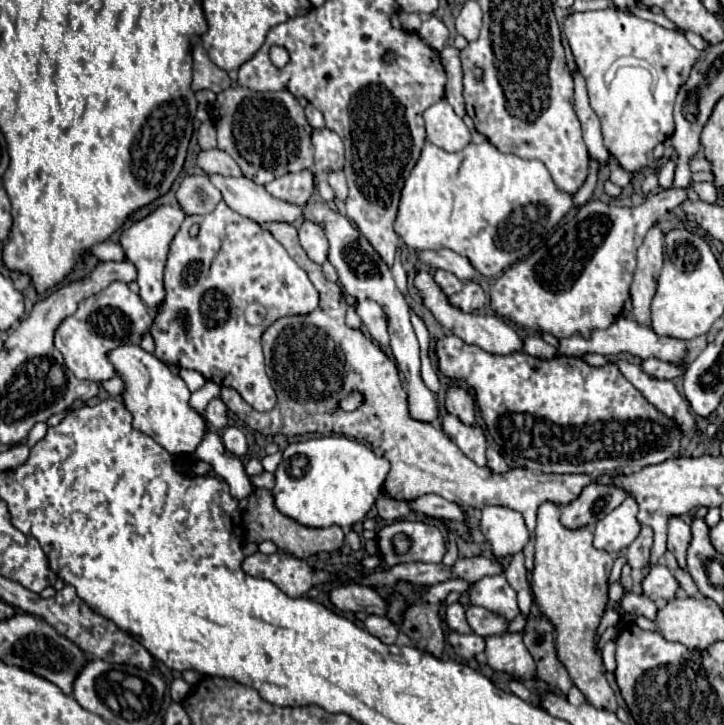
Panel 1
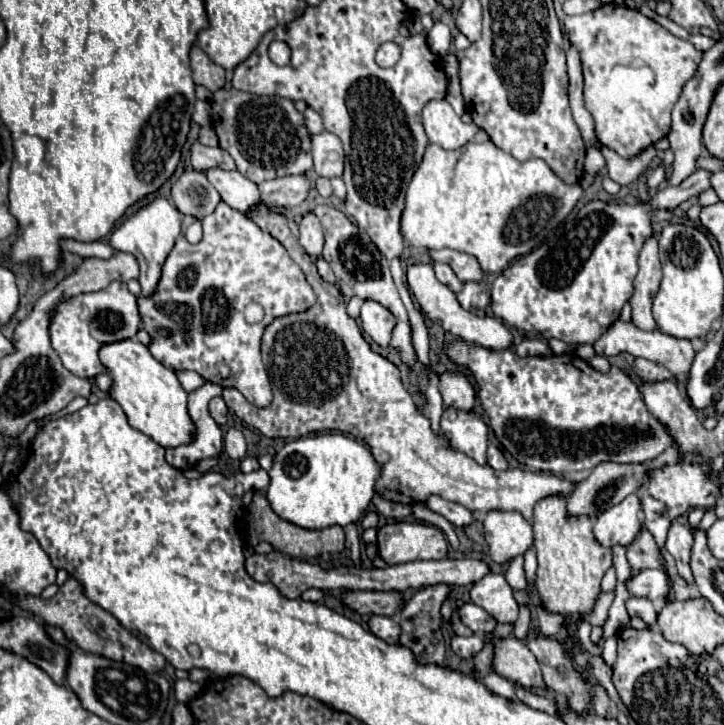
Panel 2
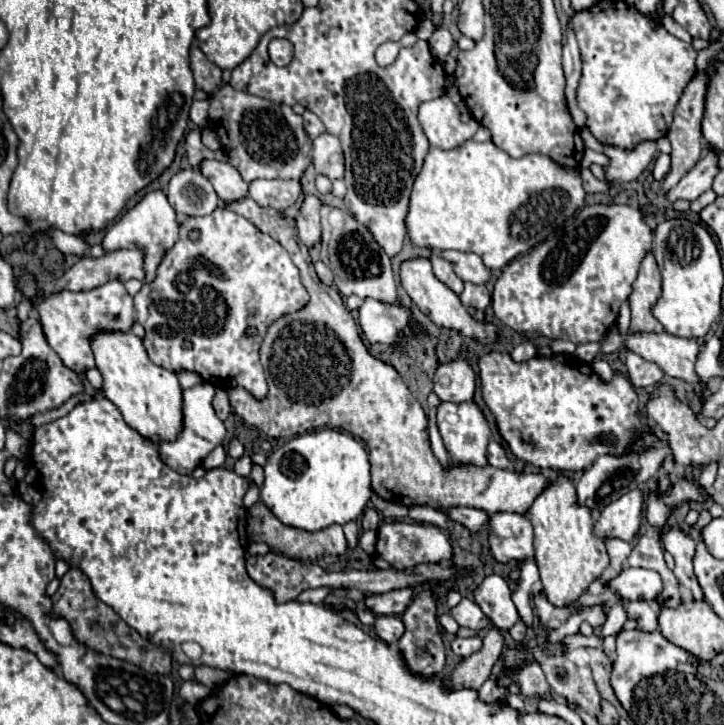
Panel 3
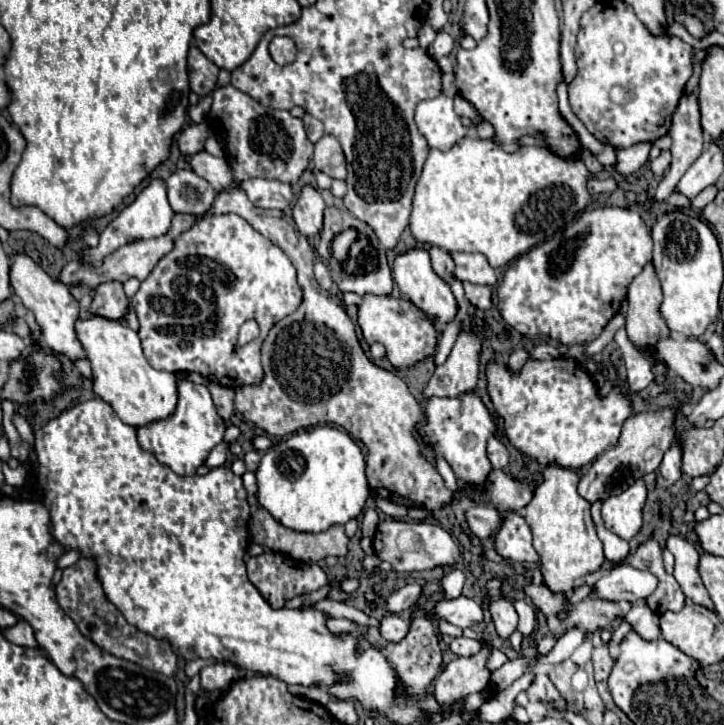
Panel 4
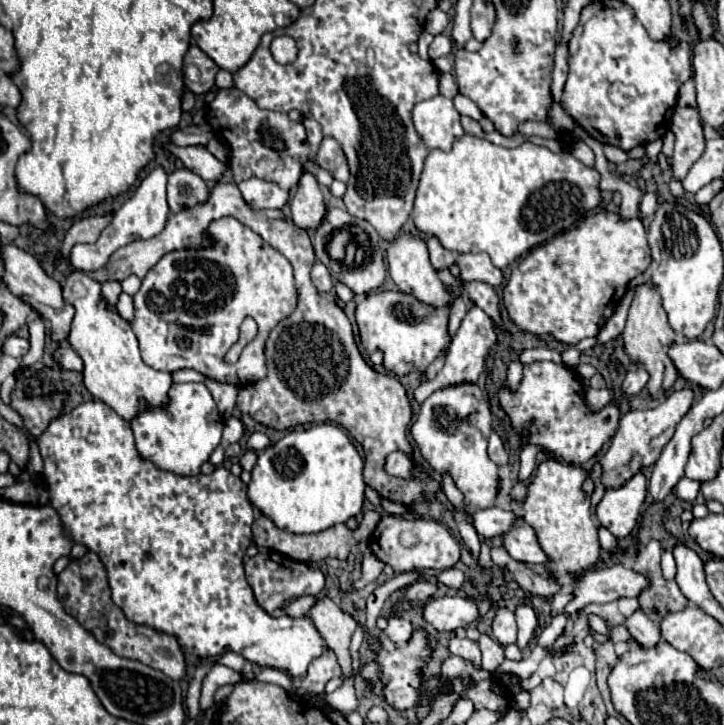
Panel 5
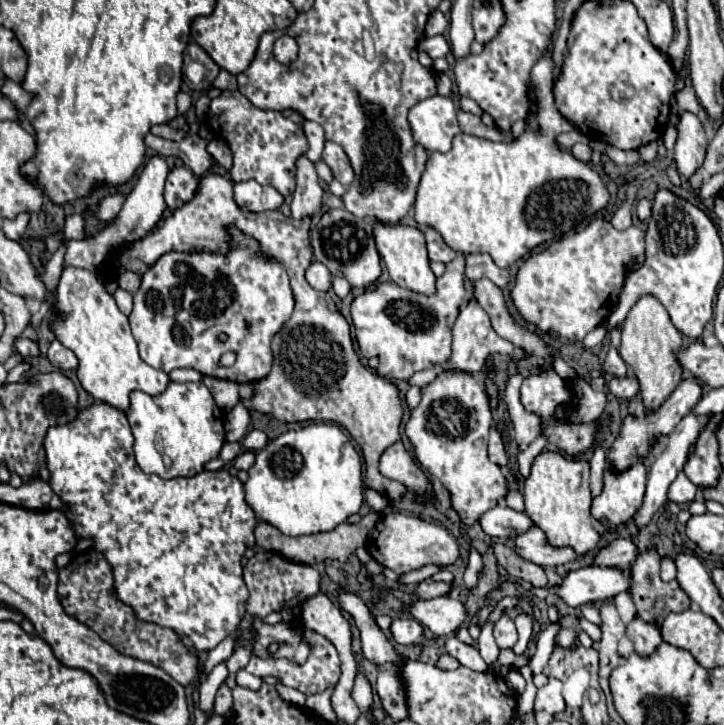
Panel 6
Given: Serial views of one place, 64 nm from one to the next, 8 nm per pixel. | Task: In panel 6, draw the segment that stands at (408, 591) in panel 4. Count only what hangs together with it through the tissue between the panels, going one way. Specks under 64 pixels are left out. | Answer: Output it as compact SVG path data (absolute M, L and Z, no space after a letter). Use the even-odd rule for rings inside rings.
M424 580L420 582L418 590L416 590L416 598L428 600L428 598L436 598L436 596L446 596L452 590L452 582L434 582L434 580Z

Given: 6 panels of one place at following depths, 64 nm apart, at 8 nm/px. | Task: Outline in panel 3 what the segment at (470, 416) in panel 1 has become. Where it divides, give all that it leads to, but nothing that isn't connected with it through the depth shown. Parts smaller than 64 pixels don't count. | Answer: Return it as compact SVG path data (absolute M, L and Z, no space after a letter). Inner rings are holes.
M460 350L452 362L440 364L434 372L432 392L440 400L456 404L472 400L474 388L476 388L476 372L466 360L466 350Z

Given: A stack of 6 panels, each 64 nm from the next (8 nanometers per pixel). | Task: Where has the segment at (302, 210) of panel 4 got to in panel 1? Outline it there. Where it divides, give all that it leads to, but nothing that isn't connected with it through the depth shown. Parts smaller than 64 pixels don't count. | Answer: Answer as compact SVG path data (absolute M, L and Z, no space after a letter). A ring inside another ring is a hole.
M304 220L298 226L298 234L300 234L300 244L306 250L308 258L316 264L326 262L326 252L328 252L328 240L322 232L322 228L310 220Z

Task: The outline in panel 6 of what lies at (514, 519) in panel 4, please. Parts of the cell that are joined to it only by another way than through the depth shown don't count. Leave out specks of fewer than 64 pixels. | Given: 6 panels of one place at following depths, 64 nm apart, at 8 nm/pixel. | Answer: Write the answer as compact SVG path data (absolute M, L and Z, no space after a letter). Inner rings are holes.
M532 528L516 536L514 550L518 552L518 556L532 560L542 568L562 566L578 560L578 554L574 552L574 548L554 548L552 544L546 544L546 534L540 528Z

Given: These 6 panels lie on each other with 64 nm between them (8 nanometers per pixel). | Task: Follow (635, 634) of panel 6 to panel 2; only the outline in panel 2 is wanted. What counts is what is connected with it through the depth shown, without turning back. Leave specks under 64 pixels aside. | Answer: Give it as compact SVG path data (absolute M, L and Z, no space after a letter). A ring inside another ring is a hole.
M632 596L626 602L626 610L628 610L630 616L640 616L648 624L648 628L654 628L654 624L656 624L656 610L654 610L650 600Z

